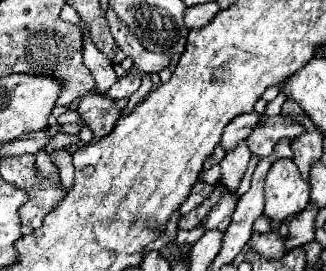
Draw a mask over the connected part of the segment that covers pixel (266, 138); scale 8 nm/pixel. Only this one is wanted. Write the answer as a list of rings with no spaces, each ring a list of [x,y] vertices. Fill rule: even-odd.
[[[261,116],[261,120],[255,124],[253,132],[247,138],[247,146],[251,154],[261,160],[273,152],[273,146],[277,144],[277,140],[285,136],[293,140],[293,136],[299,136],[299,132],[303,130],[305,128],[299,122],[293,122],[293,118],[289,116],[271,116],[271,118]]]

